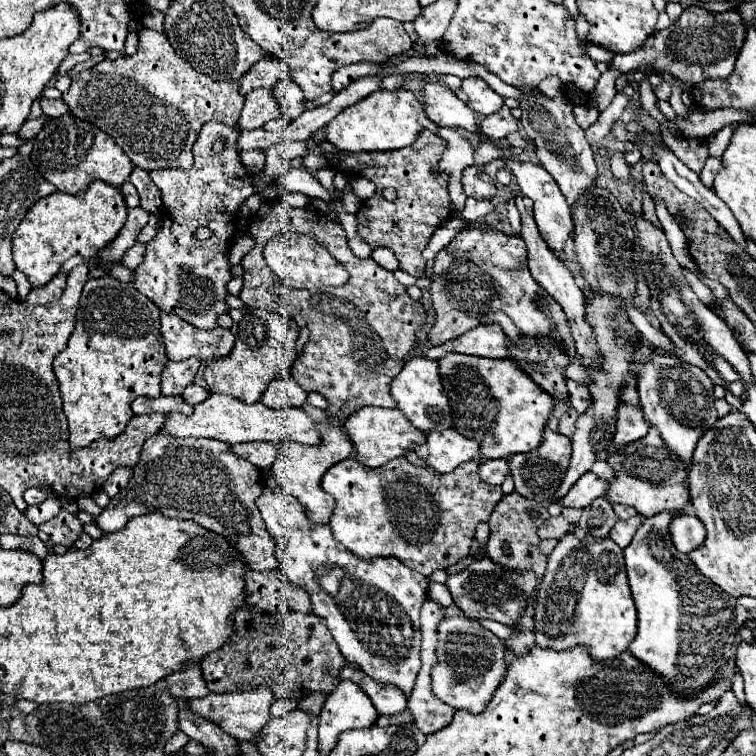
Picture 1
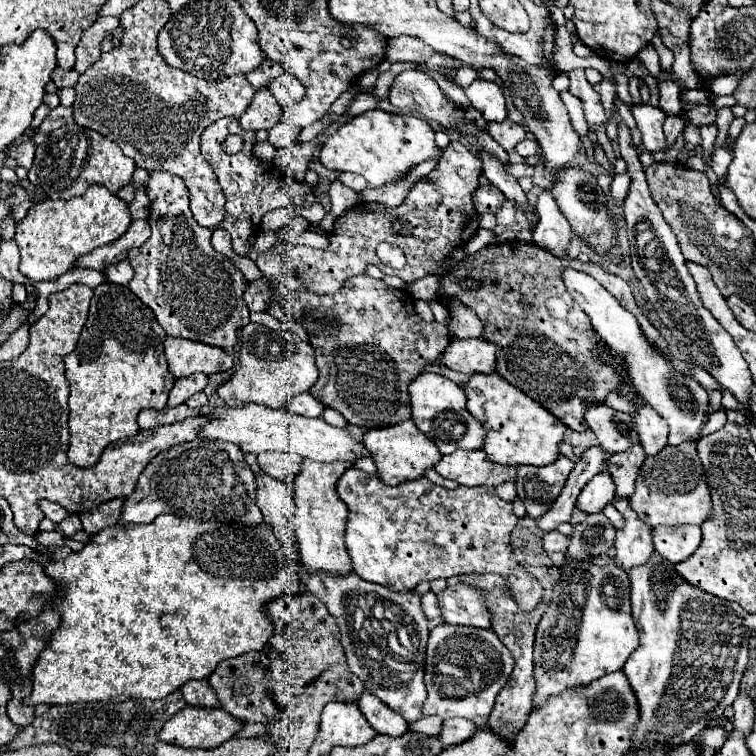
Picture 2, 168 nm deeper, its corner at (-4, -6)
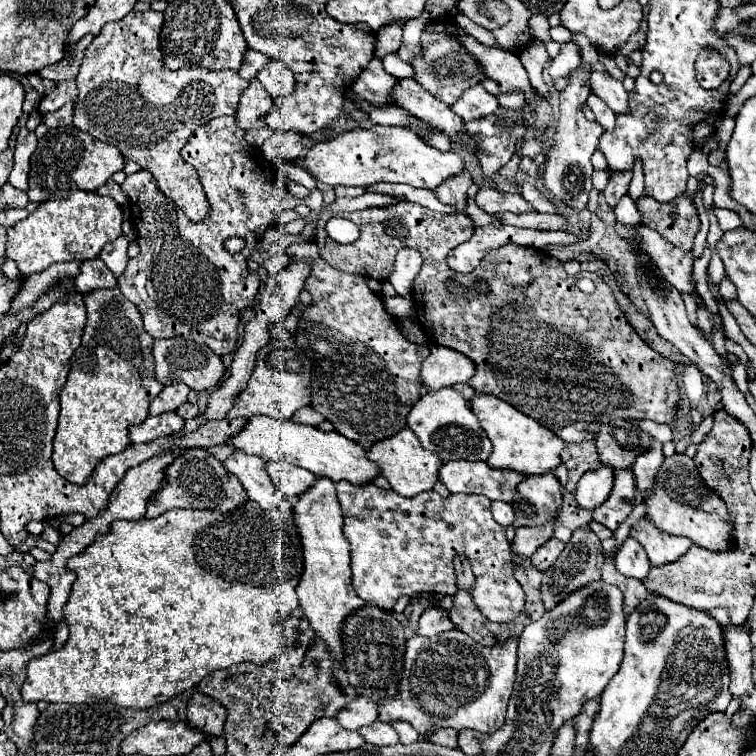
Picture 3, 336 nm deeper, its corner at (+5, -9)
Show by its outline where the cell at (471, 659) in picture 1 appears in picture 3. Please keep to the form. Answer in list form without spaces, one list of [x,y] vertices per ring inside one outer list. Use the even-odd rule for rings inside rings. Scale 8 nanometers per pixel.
[[[458,629],[438,633],[436,637],[414,635],[406,641],[398,695],[380,701],[378,719],[384,723],[396,719],[408,721],[420,737],[430,735],[430,729],[436,727],[474,729],[492,735],[504,725],[504,713],[516,677],[516,653],[518,637],[510,637],[496,647],[482,647]]]

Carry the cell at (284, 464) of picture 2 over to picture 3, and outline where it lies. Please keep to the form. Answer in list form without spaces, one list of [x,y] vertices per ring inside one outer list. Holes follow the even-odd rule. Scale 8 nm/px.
[[[268,461],[268,475],[288,499],[300,497],[318,481],[314,473],[300,469],[288,461]]]

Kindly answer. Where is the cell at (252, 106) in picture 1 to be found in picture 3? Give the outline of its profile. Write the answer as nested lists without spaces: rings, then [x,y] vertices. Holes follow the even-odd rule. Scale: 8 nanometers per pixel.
[[[252,79],[240,97],[240,105],[236,111],[236,123],[242,129],[262,129],[266,125],[264,117],[272,111],[274,101],[260,85],[260,81]]]

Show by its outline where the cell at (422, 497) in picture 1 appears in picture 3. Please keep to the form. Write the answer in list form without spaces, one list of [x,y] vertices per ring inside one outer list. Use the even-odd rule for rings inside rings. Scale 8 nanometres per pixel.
[[[348,481],[336,483],[336,493],[344,517],[342,531],[352,545],[354,589],[366,605],[390,611],[402,595],[456,595],[452,559],[466,553],[476,575],[470,593],[488,621],[512,621],[524,609],[524,591],[512,571],[510,543],[492,519],[488,497],[464,493],[440,497],[436,491],[424,491],[408,499],[376,485],[356,489]]]

